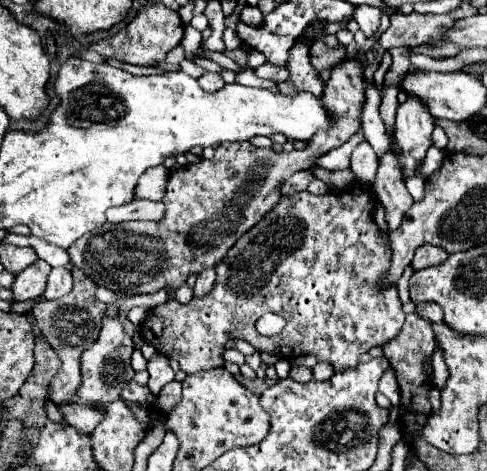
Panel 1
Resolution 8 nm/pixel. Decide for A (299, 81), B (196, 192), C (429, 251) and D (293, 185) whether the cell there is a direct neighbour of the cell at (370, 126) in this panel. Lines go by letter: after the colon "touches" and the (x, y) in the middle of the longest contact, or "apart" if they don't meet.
A: apart
B: touches (362, 104)
C: apart
D: apart

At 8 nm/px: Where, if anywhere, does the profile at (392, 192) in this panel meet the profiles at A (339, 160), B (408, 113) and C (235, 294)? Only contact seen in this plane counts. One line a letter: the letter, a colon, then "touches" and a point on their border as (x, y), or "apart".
A: apart
B: touches (401, 170)
C: touches (373, 192)

